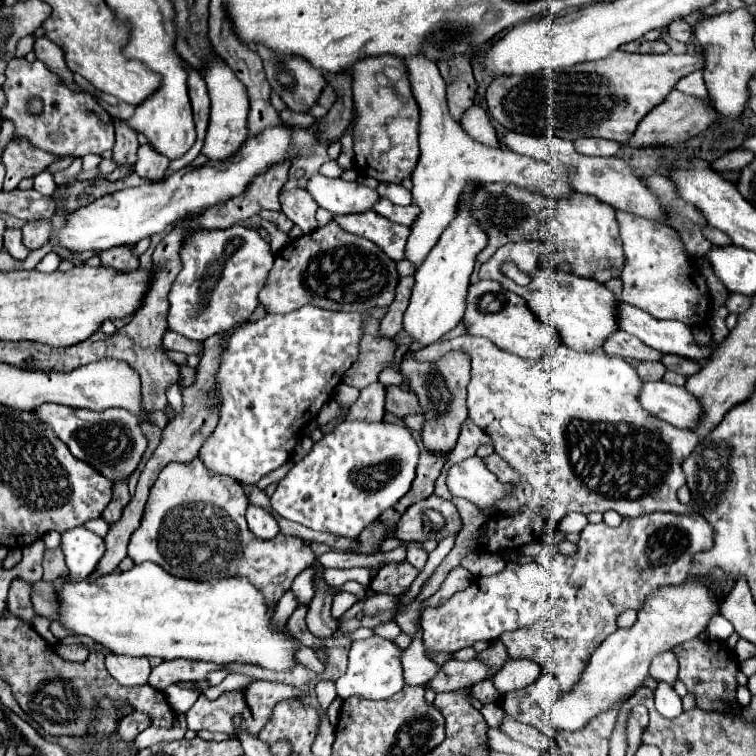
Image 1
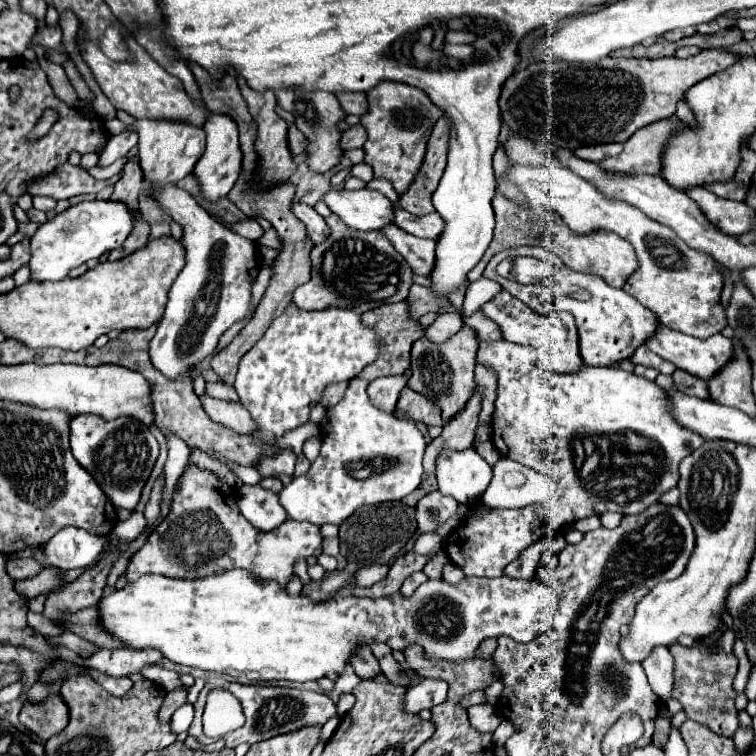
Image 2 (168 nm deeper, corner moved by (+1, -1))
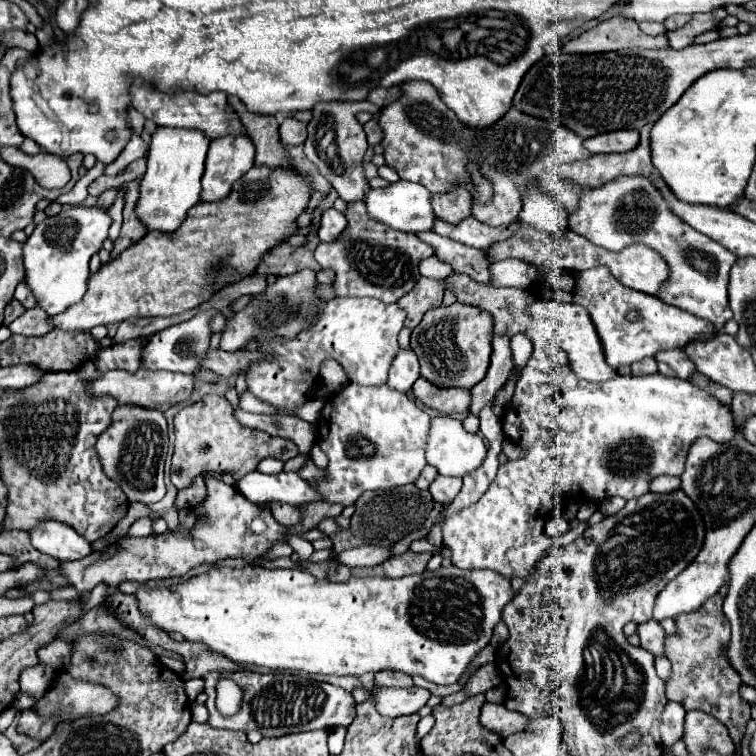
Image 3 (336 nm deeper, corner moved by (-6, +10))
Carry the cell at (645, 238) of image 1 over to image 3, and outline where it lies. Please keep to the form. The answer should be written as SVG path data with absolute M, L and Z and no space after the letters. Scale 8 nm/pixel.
M621 176L607 182L603 188L585 192L585 196L581 196L579 210L569 216L569 228L579 232L595 246L613 252L621 252L631 244L645 244L653 248L667 260L671 268L671 276L667 284L663 284L659 298L679 310L705 318L717 330L723 330L723 324L731 318L727 284L729 270L737 256L709 236L703 236L691 228L687 222L675 216L667 204L669 202L663 198L653 178Z

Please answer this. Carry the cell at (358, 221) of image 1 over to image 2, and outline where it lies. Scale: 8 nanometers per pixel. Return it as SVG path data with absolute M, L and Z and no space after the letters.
M386 225L380 229L380 233L408 261L408 265L412 267L412 271L416 275L428 277L428 271L432 271L432 259L434 259L434 241L432 239L422 239L422 237L410 235L396 225Z

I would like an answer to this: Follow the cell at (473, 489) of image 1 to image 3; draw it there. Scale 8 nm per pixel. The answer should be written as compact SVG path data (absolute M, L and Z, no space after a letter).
M435 416L435 418L431 418L425 460L433 468L437 468L439 474L443 474L443 476L465 476L467 472L481 466L485 454L487 454L487 448L483 444L481 436L467 432L463 428L461 420L457 420L453 416Z

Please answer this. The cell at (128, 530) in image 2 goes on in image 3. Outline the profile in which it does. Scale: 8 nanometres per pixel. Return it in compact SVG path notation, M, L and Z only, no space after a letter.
M141 518L141 520L137 520L137 522L129 528L129 534L131 534L131 536L139 536L139 538L157 536L157 534L151 530L151 520L149 520L149 518Z

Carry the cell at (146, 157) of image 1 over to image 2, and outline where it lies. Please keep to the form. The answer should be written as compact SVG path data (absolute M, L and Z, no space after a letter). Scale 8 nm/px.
M174 183L152 191L152 201L182 227L180 243L186 251L186 265L172 283L164 317L150 341L150 359L166 377L174 379L214 353L220 335L252 313L252 285L260 259L256 243L214 221L204 207Z

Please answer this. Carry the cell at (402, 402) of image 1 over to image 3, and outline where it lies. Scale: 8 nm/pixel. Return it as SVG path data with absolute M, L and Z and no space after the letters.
M419 378L413 384L413 396L421 400L427 408L437 410L439 414L463 414L471 406L471 390L465 388L437 388L425 378Z

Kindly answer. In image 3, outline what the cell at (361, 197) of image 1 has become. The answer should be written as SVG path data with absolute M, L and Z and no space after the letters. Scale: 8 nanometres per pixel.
M399 180L399 182L391 184L389 188L371 190L365 198L365 204L367 204L369 214L375 220L391 226L393 230L407 232L407 234L419 234L419 232L433 230L435 214L433 214L433 206L431 206L431 192L421 184Z

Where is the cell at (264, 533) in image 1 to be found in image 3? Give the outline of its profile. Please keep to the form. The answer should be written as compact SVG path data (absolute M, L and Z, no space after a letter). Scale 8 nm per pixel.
M251 472L239 482L239 492L253 504L267 504L271 500L277 500L299 506L323 500L323 496L297 472L281 472L271 476Z

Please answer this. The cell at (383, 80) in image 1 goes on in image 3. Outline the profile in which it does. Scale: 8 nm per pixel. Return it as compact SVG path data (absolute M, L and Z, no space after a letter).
M407 82L401 88L403 96L395 104L383 108L379 118L379 124L385 132L383 156L387 166L393 168L401 180L419 182L431 194L451 192L455 184L467 188L473 194L467 164L475 162L479 172L493 184L493 198L489 202L475 198L471 204L473 218L483 224L499 226L515 222L523 206L523 194L519 192L519 186L533 182L547 166L585 160L591 156L583 148L583 138L569 128L553 120L541 120L523 114L515 106L511 106L507 114L489 128L471 128L457 120L455 112L443 104L431 84Z

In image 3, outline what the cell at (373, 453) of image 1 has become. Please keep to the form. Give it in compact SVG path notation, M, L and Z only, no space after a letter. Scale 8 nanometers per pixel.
M387 384L345 386L333 394L321 410L317 444L329 458L329 478L313 486L323 492L327 502L349 506L367 490L387 490L415 482L427 464L427 428L429 414L421 410L409 394L391 390Z

